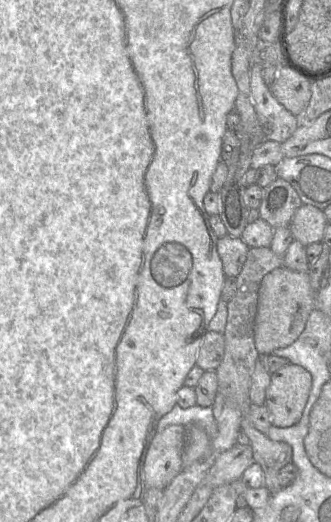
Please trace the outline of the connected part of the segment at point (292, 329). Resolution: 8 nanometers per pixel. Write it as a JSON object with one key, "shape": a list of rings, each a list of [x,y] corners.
{"shape":[[[284,266],[269,272],[260,284],[254,320],[254,343],[259,355],[270,355],[274,350],[294,343],[314,308],[315,292],[308,272],[292,271]]]}

